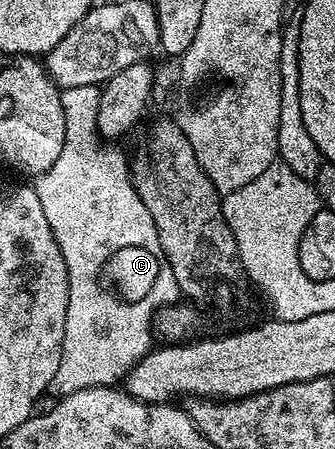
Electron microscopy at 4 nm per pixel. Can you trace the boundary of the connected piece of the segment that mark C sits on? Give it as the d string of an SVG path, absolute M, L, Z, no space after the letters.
M90 84L65 88L62 93L65 146L61 146L57 162L53 162L47 172L42 172L33 184L37 198L41 198L45 218L49 218L53 238L57 238L57 246L65 258L69 278L69 306L65 310L61 366L57 366L59 376L53 374L49 389L55 398L59 398L59 380L63 380L63 388L67 388L67 368L87 368L88 388L118 385L132 366L152 351L151 320L153 324L160 310L178 305L181 300L177 278L173 278L173 266L169 266L165 250L161 250L161 238L157 238L153 214L145 210L145 202L141 202L135 189L133 172L131 176L127 169L127 156L115 149L118 147L104 143L97 130L100 89Z

